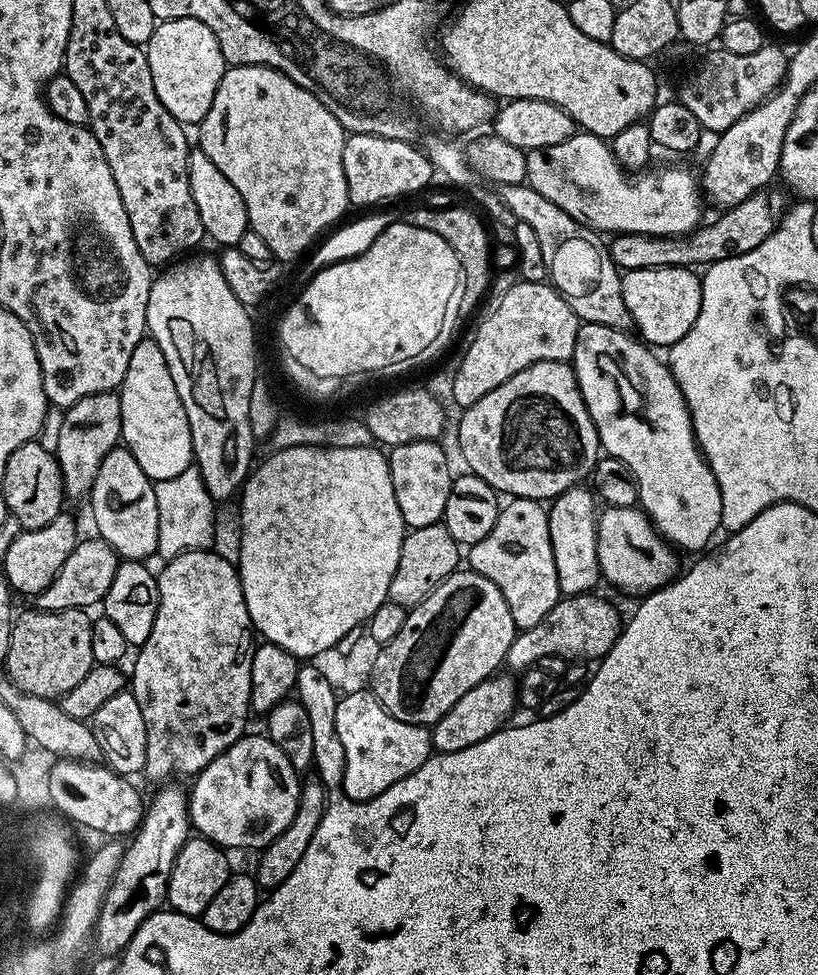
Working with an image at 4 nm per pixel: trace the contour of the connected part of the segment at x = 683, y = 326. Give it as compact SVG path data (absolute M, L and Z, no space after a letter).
M643 268L633 272L625 272L620 277L623 286L622 298L626 302L626 310L632 311L632 323L637 332L648 332L652 340L671 342L682 338L688 326L694 322L696 309L702 306L701 277L691 268Z

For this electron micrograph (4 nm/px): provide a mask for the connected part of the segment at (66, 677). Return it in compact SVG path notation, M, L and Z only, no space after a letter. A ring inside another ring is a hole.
M67 608L61 612L31 610L15 617L6 661L7 679L13 680L26 694L59 701L94 667L90 650L93 617L87 611Z

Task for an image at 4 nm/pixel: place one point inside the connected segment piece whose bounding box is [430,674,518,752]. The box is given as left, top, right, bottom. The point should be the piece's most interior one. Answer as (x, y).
(483, 710)

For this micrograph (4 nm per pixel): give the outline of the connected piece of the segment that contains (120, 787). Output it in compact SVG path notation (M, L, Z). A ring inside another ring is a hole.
M60 758L50 770L49 778L51 807L76 826L102 830L111 838L124 838L135 833L144 819L146 800L140 797L133 781L107 766Z

